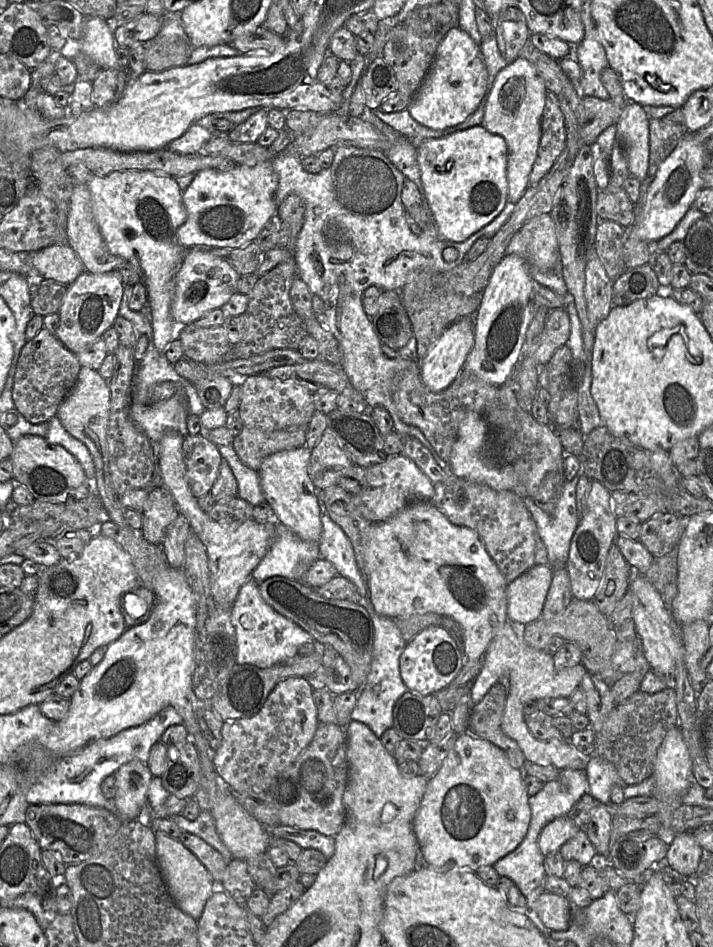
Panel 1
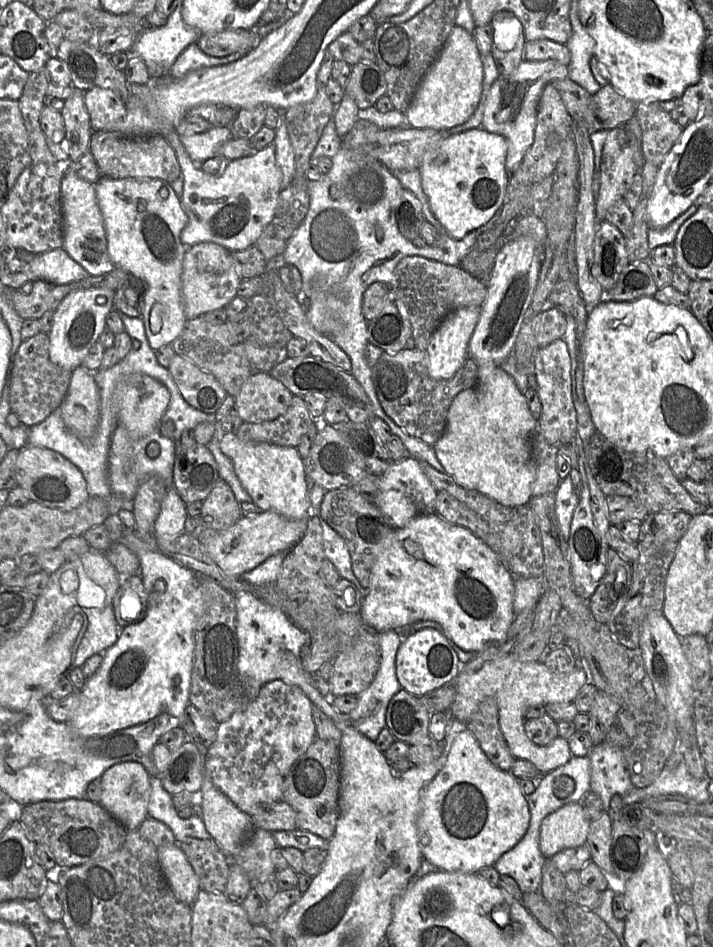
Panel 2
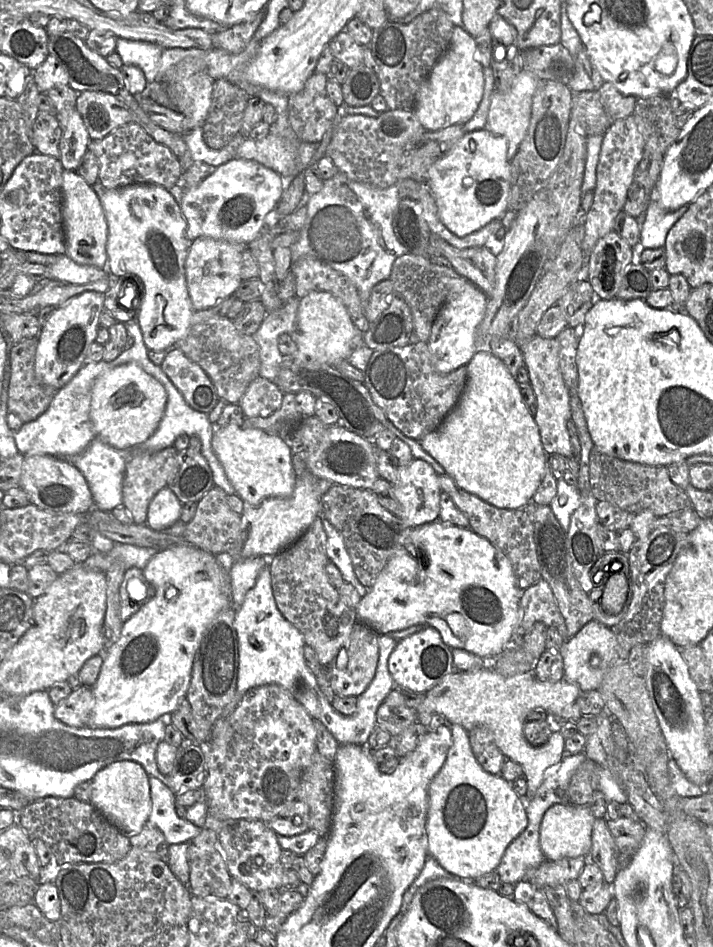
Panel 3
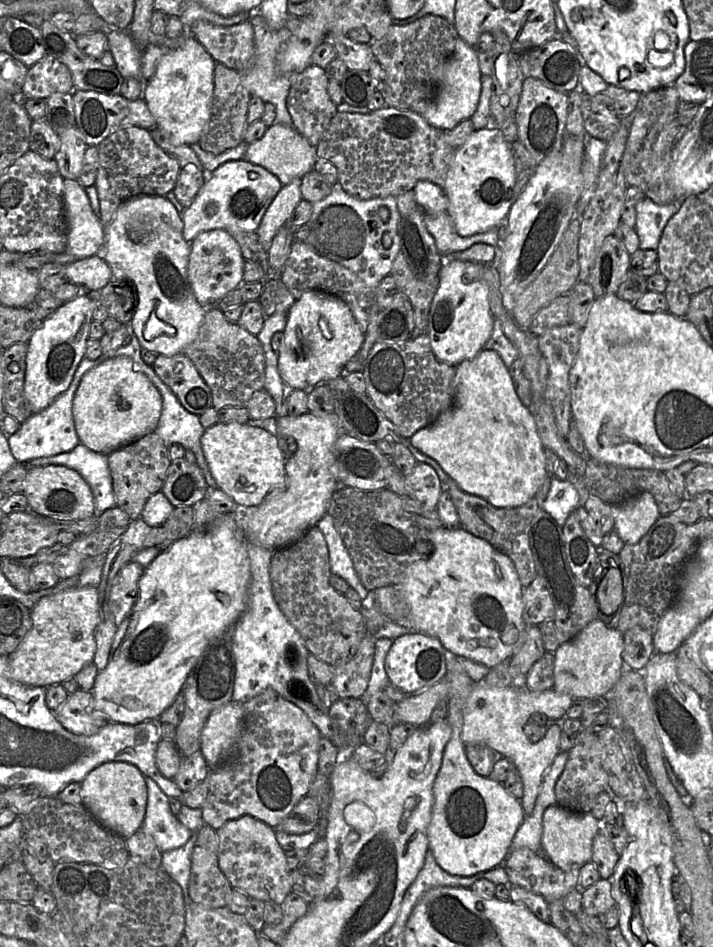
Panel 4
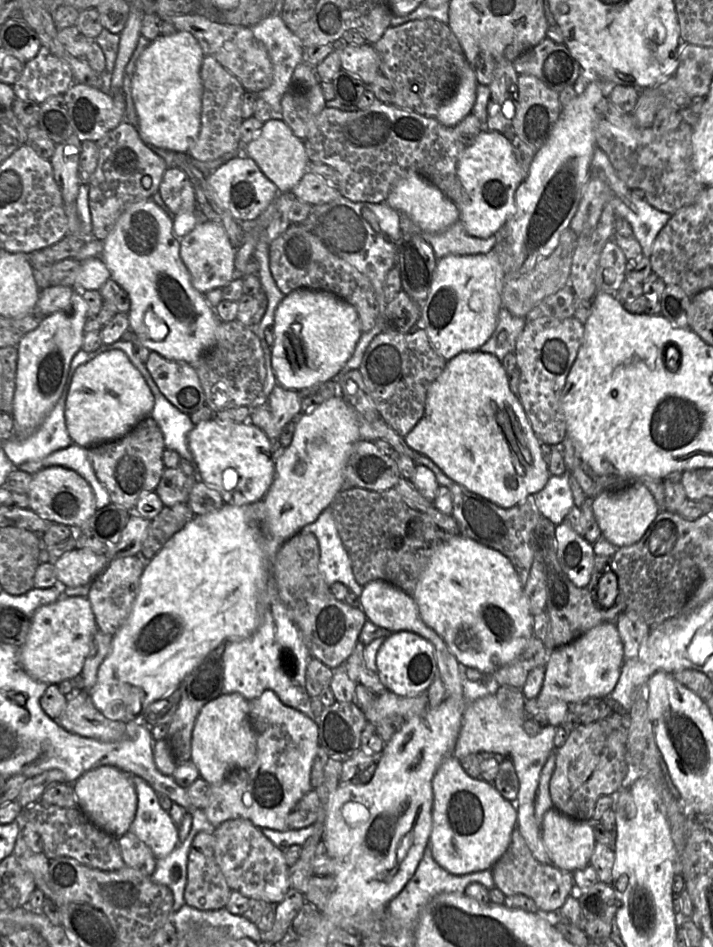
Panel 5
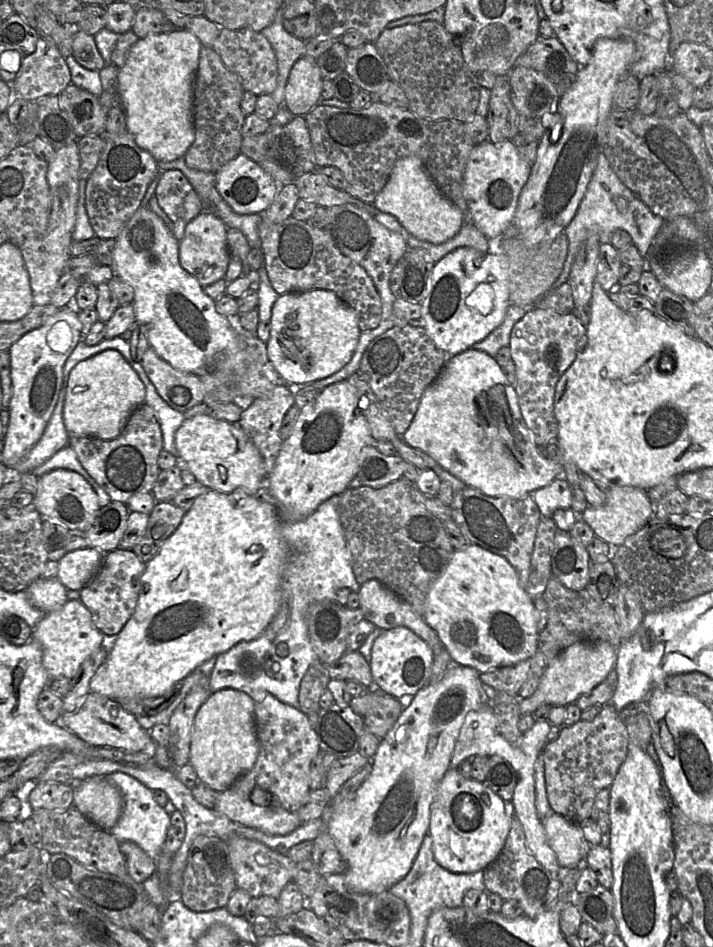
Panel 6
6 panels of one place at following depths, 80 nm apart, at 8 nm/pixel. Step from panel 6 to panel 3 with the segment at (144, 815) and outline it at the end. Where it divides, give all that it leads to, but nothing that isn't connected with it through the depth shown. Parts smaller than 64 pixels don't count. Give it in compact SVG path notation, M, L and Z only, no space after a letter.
M149 776L151 812L146 824L158 828L169 845L191 841L202 830L176 814L175 794L155 777Z

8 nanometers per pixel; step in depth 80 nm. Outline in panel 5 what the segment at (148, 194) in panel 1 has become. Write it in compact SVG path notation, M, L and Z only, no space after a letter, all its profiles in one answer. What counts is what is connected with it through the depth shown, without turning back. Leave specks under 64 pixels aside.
M145 199L130 205L118 218L104 242L101 259L115 280L126 290L130 298L128 313L130 329L141 344L150 351L173 361L194 365L216 344L216 331L221 321L206 300L191 283L190 273L180 256L181 239L173 229L174 221L153 199Z

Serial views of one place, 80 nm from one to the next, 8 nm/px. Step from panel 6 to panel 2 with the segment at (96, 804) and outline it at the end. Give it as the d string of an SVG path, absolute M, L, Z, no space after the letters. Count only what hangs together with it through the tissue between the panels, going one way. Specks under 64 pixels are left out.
M126 761L113 765L101 775L101 797L99 803L127 831L137 830L148 817L148 802L151 794L150 775L137 761Z

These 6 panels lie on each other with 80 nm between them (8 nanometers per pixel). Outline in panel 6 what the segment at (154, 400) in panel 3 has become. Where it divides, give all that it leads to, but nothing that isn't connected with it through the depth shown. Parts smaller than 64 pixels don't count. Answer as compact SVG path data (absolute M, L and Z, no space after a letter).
M105 350L71 370L63 407L65 428L70 437L112 440L120 435L132 412L145 399L145 385L124 356L117 350Z

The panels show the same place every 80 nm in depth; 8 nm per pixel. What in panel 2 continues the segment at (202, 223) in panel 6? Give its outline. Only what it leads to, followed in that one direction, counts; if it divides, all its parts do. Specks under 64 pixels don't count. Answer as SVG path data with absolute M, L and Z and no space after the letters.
M209 242L188 247L182 266L181 288L184 313L187 319L202 316L204 313L227 306L237 296L242 281L232 252Z

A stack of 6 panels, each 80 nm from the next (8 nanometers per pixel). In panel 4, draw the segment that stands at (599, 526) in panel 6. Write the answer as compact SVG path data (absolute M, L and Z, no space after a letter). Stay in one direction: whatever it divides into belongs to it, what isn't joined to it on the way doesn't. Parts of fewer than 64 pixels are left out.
M646 491L613 506L613 531L627 545L639 542L661 516L654 497Z

